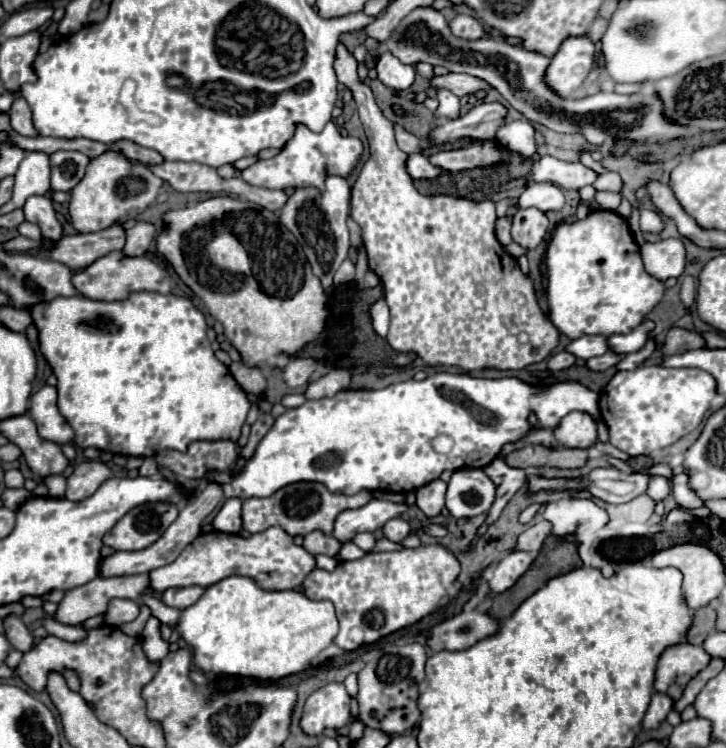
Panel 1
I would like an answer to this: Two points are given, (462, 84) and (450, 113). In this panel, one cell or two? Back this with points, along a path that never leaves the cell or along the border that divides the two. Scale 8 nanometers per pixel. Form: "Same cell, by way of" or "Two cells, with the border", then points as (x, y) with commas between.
Two cells, with the border (434, 90), (436, 88), (449, 89), (449, 91), (452, 91), (455, 95), (457, 95), (457, 97), (460, 98)

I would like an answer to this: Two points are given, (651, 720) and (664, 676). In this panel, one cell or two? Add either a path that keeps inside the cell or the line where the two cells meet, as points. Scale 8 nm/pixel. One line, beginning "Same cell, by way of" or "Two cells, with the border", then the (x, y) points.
Two cells, with the border (655, 691), (669, 695), (671, 699), (674, 699), (674, 701)

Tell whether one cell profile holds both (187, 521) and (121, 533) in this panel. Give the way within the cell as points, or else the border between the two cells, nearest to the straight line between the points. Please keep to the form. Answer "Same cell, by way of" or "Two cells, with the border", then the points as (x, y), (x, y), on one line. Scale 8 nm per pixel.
Two cells, with the border (116, 551), (135, 552), (153, 545), (157, 539), (161, 538), (161, 535), (164, 535), (167, 527), (177, 519), (180, 505)

